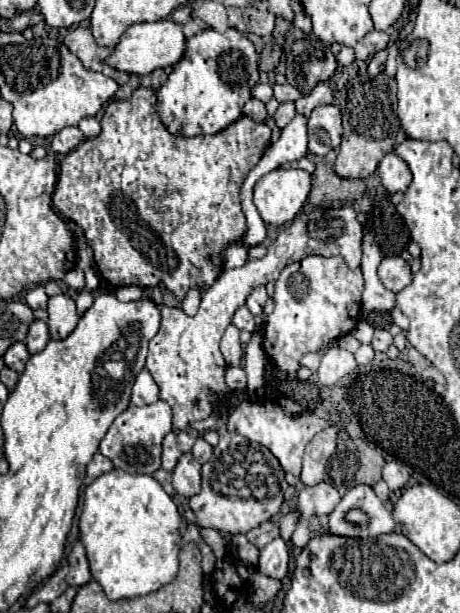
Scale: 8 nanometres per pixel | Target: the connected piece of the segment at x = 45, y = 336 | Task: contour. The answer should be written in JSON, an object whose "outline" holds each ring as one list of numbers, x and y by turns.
{"outline":[[35,319,31,325,29,325,29,331,27,331,27,339,25,339,25,345,29,349,29,353,39,353,45,349,49,341,49,331,47,331,47,323,41,321,41,319]]}

